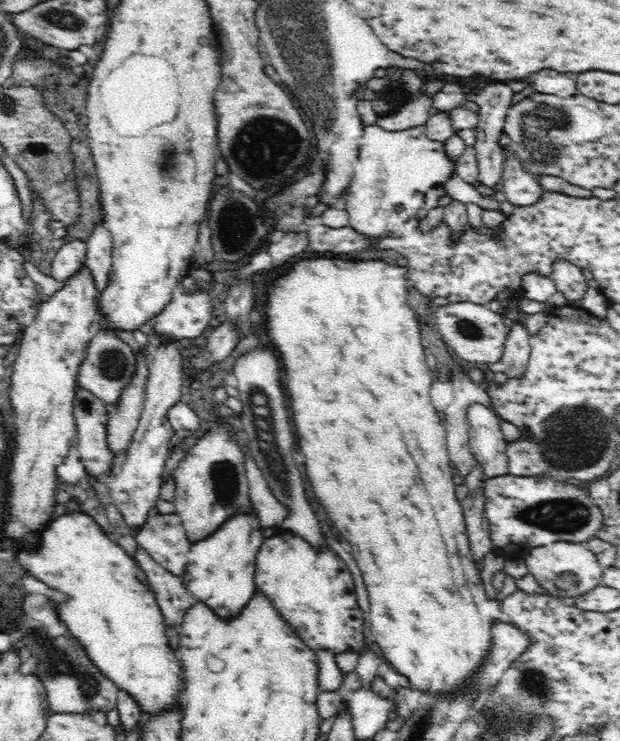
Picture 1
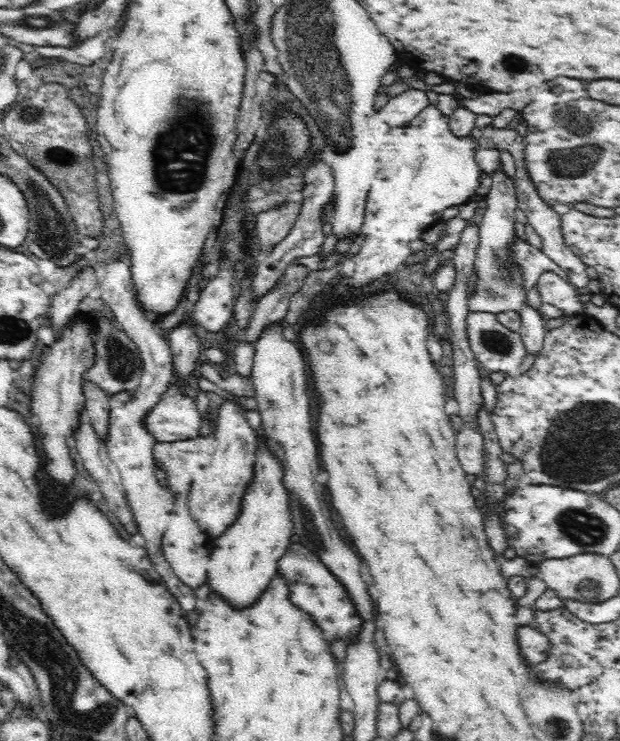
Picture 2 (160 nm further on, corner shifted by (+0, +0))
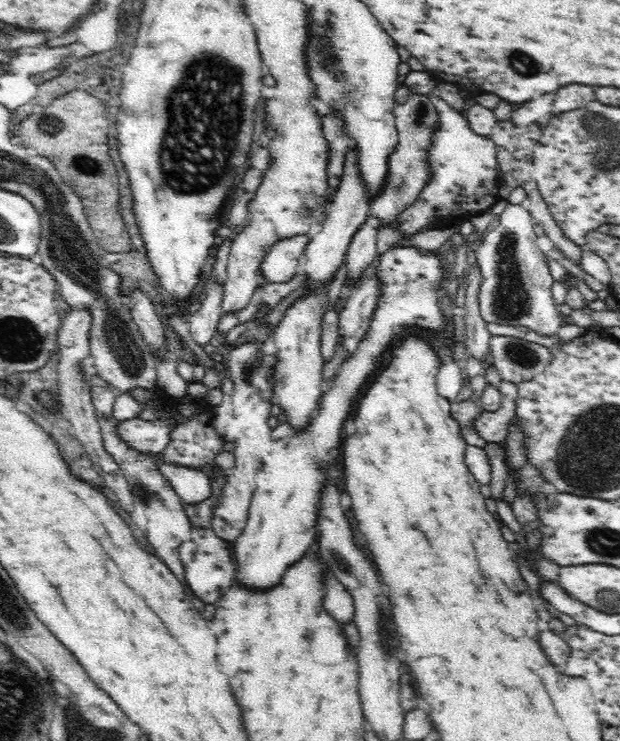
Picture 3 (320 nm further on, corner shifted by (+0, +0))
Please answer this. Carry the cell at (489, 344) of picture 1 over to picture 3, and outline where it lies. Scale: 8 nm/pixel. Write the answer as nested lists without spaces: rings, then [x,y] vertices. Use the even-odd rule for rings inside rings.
[[[492,335],[489,340],[492,362],[504,381],[519,385],[546,372],[553,361],[553,350],[512,336]]]

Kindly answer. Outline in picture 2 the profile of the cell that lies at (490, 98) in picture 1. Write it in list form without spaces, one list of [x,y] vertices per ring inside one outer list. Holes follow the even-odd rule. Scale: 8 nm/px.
[[[502,169],[495,173],[492,177],[492,186],[487,195],[487,205],[482,222],[479,227],[479,247],[475,256],[476,266],[476,287],[471,292],[468,308],[471,312],[486,312],[497,314],[503,312],[516,312],[521,317],[521,334],[526,350],[529,354],[537,354],[542,350],[543,338],[548,332],[546,318],[538,308],[530,306],[527,302],[527,294],[530,290],[525,288],[525,280],[523,280],[524,271],[520,269],[520,265],[515,262],[515,242],[518,237],[523,237],[520,223],[517,221],[516,210],[518,210],[518,199],[516,196],[516,185]],[[501,265],[506,266],[509,273],[509,279],[503,276]]]

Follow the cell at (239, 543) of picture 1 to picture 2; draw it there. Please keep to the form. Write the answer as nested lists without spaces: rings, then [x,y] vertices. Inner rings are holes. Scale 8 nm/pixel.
[[[265,440],[260,441],[255,453],[254,482],[250,482],[244,494],[238,518],[226,533],[214,540],[214,552],[208,562],[208,584],[236,608],[250,606],[260,598],[262,590],[278,575],[277,562],[282,554],[296,542],[292,499],[284,483],[288,473],[281,463],[283,460],[273,453]]]

